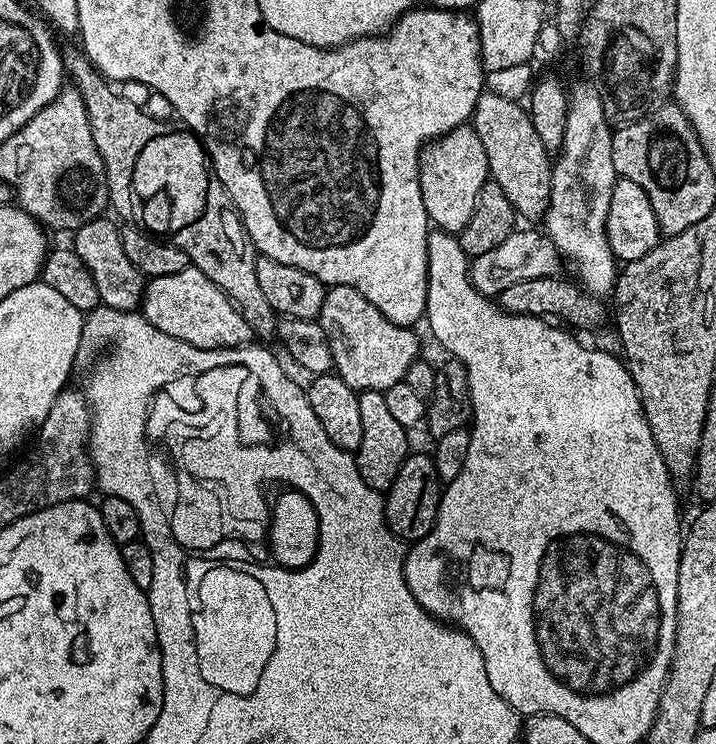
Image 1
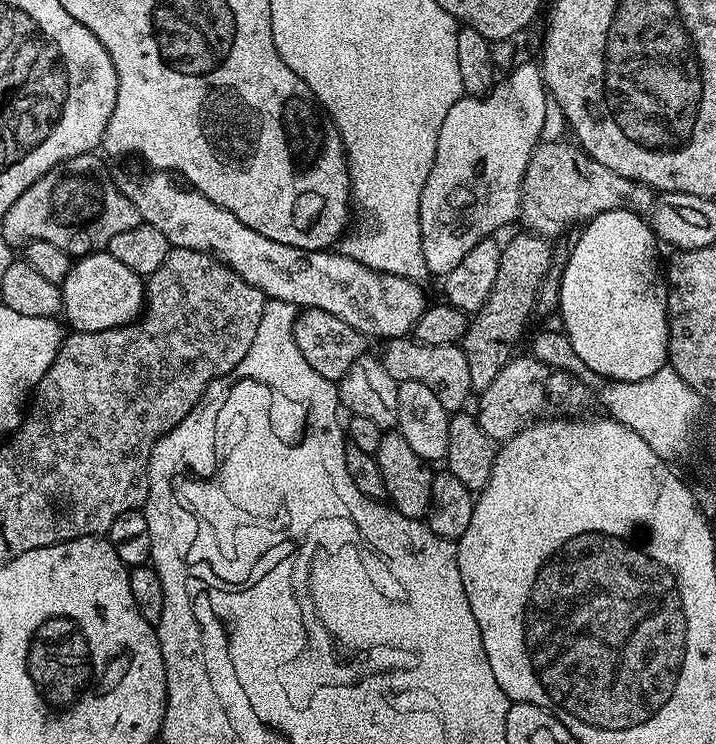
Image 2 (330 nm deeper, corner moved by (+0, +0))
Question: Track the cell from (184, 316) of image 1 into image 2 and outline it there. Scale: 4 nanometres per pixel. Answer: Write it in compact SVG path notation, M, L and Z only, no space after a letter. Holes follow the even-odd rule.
M108 251L89 252L73 263L63 282L63 319L68 319L77 332L101 332L131 324L144 307L145 287L145 281L134 270L122 266Z

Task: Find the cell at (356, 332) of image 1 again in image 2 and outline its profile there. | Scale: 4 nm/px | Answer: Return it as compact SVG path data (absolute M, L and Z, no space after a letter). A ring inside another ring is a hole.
M401 338L387 341L383 347L384 369L398 382L409 380L410 382L422 382L423 385L428 386L449 414L461 411L465 407L464 403L467 402L468 396L473 395L470 365L466 362L466 354L460 344L426 346L416 343L412 338Z

